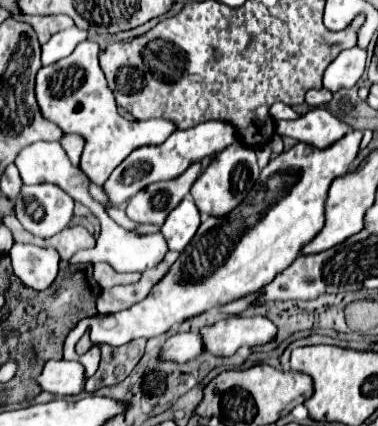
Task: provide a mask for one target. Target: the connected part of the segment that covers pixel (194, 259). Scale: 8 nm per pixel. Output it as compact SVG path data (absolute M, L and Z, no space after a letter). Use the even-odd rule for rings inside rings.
M360 130L348 132L324 150L298 142L288 152L282 152L268 162L268 166L260 172L256 190L252 190L246 202L224 218L210 216L200 224L196 204L190 198L182 200L164 222L162 234L170 250L182 252L188 244L190 246L172 264L170 272L154 286L152 294L140 304L134 304L114 316L80 320L64 342L64 358L80 362L86 370L84 376L92 378L100 364L102 344L124 346L138 338L156 338L190 316L198 316L210 308L224 306L264 288L278 272L288 268L288 264L300 256L304 244L308 244L308 240L324 228L324 200L328 198L328 184L348 174L350 164L360 152L360 142ZM84 332L90 336L92 346L86 354L78 354L76 344Z

